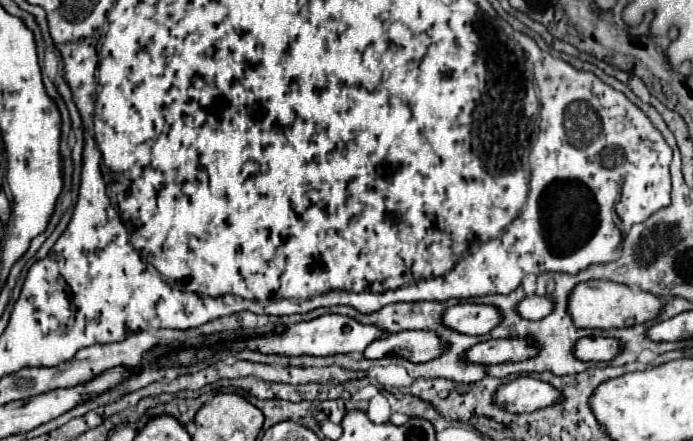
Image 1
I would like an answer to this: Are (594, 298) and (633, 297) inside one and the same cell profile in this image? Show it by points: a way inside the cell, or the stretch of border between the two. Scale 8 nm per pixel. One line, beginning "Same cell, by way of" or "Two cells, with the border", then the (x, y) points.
Same cell, by way of (617, 293)

